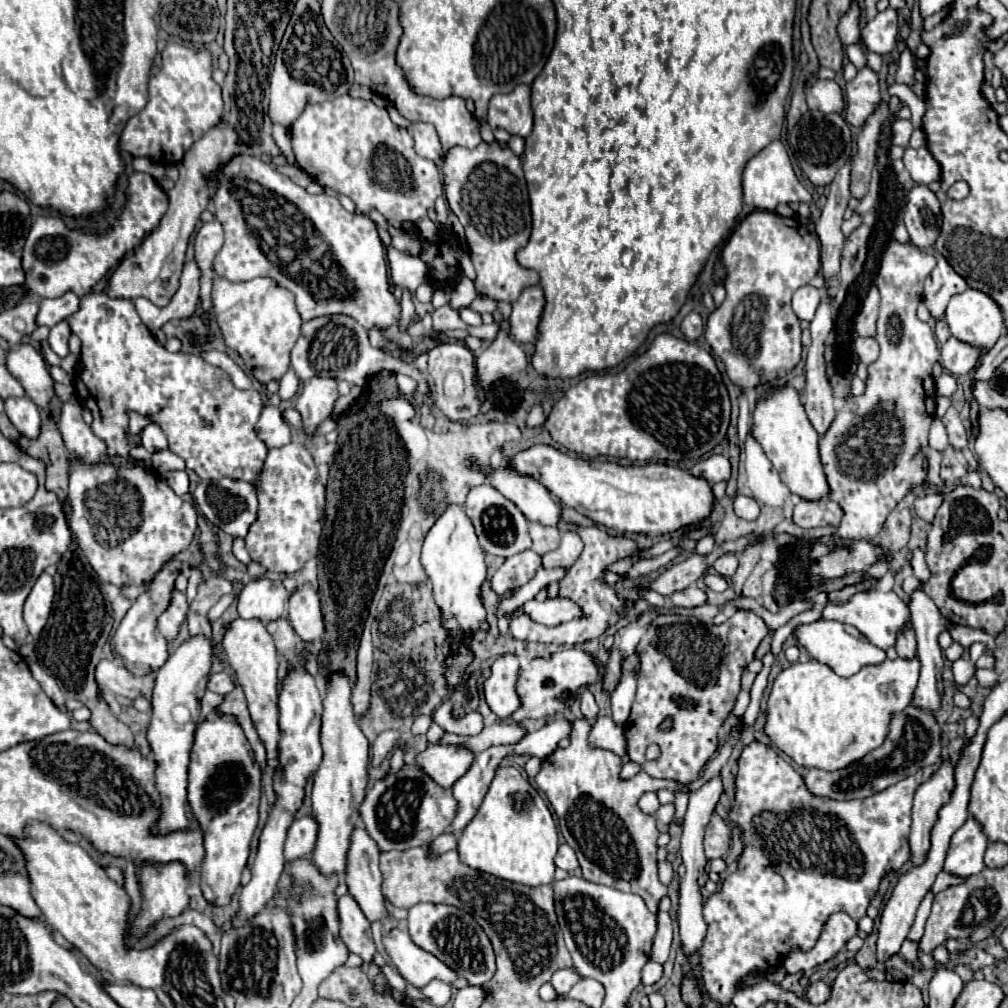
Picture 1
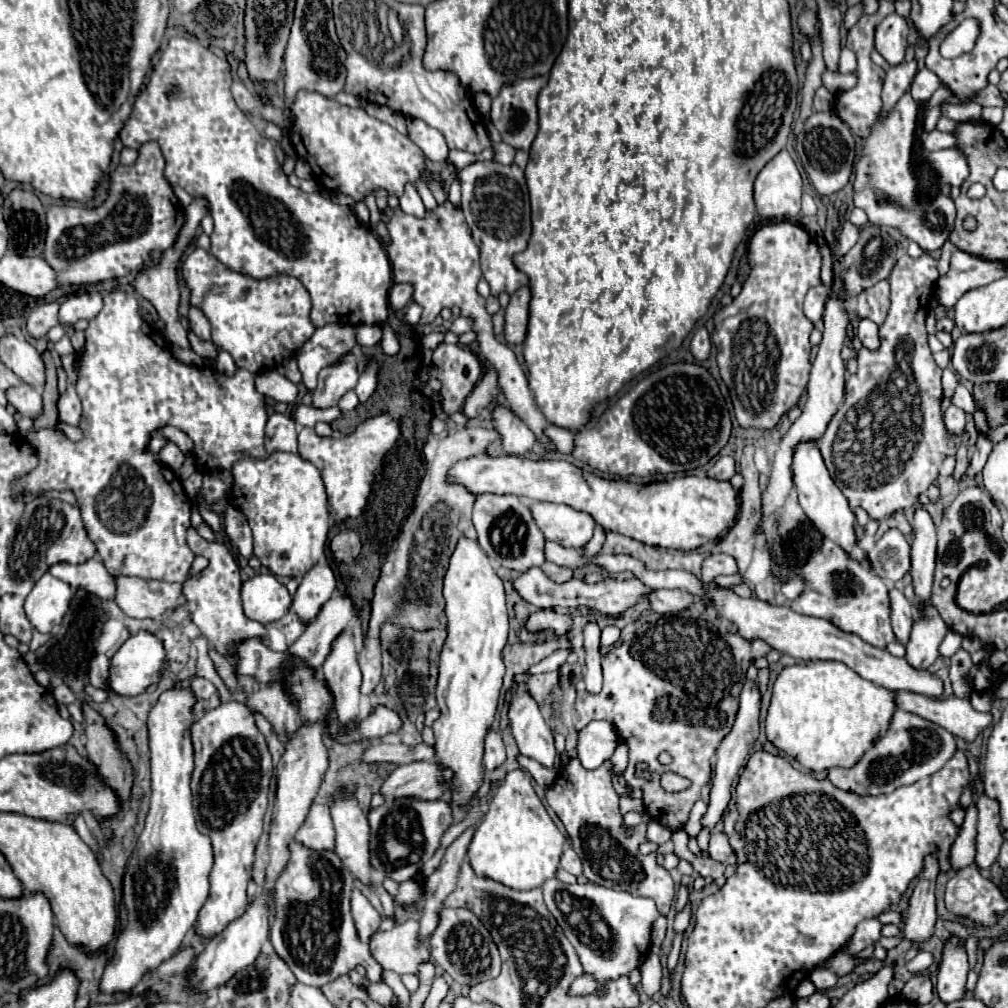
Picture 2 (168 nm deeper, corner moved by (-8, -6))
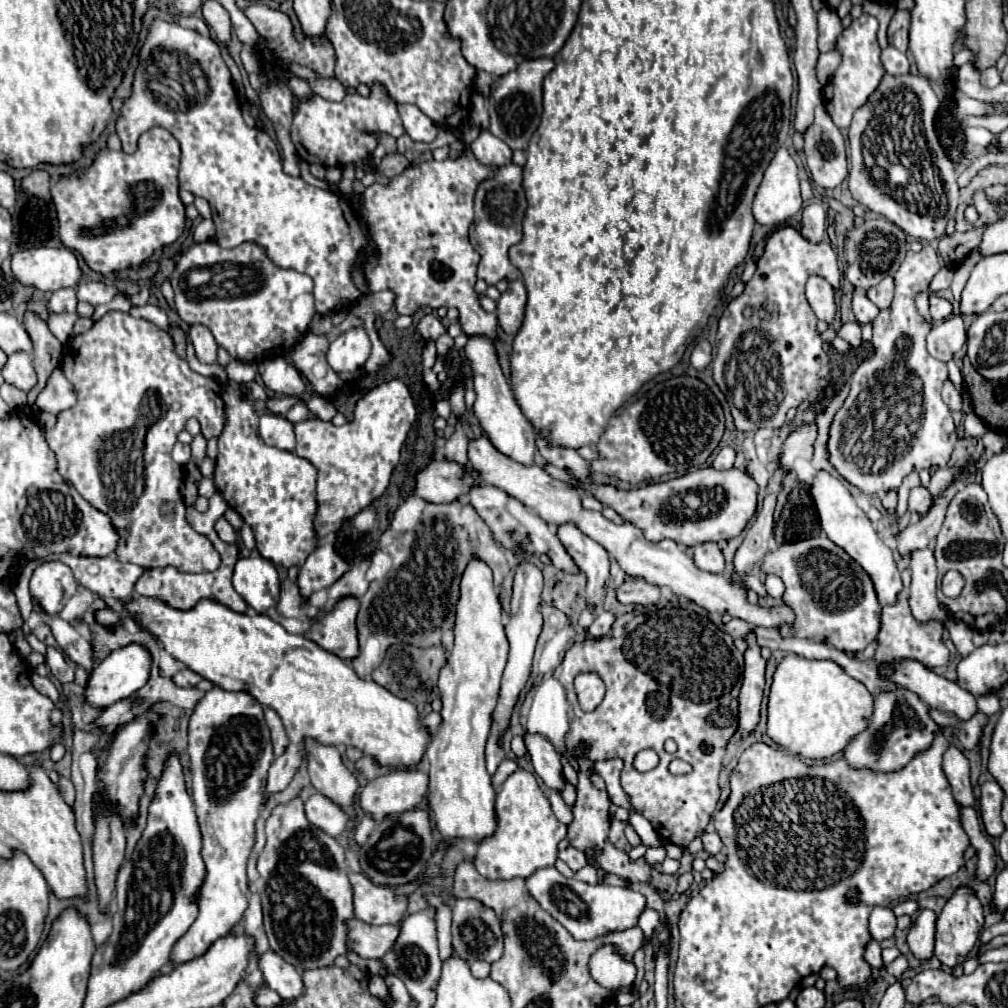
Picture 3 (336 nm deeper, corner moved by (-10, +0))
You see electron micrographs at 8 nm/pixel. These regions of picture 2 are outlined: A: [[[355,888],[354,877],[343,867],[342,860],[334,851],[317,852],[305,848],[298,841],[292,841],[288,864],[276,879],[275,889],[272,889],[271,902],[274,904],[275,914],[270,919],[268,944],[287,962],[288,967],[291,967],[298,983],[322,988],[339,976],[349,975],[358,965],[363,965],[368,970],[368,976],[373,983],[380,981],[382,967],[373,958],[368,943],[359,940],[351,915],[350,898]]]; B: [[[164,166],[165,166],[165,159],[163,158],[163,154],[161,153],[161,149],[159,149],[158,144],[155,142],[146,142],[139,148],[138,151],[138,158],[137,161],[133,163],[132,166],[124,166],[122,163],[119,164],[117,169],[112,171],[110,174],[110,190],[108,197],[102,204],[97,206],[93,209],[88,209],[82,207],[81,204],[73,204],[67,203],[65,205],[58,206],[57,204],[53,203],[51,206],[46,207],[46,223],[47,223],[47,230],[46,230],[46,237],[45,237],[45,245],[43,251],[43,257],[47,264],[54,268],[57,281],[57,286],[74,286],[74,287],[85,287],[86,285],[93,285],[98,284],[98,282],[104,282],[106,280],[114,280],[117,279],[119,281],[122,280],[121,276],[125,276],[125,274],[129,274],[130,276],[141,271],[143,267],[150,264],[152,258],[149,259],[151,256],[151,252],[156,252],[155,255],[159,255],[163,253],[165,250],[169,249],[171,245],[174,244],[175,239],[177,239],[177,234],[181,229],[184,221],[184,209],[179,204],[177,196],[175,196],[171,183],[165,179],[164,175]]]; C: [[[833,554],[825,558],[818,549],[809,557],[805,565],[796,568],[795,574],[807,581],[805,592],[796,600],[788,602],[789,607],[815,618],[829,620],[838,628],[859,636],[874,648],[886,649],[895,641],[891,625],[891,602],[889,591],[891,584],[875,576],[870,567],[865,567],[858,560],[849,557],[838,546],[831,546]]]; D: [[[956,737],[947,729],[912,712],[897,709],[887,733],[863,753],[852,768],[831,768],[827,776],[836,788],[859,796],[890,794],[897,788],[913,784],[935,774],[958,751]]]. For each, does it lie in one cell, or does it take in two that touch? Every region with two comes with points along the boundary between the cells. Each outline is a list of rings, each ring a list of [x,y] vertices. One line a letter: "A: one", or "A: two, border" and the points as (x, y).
A: one
B: one
C: one
D: one

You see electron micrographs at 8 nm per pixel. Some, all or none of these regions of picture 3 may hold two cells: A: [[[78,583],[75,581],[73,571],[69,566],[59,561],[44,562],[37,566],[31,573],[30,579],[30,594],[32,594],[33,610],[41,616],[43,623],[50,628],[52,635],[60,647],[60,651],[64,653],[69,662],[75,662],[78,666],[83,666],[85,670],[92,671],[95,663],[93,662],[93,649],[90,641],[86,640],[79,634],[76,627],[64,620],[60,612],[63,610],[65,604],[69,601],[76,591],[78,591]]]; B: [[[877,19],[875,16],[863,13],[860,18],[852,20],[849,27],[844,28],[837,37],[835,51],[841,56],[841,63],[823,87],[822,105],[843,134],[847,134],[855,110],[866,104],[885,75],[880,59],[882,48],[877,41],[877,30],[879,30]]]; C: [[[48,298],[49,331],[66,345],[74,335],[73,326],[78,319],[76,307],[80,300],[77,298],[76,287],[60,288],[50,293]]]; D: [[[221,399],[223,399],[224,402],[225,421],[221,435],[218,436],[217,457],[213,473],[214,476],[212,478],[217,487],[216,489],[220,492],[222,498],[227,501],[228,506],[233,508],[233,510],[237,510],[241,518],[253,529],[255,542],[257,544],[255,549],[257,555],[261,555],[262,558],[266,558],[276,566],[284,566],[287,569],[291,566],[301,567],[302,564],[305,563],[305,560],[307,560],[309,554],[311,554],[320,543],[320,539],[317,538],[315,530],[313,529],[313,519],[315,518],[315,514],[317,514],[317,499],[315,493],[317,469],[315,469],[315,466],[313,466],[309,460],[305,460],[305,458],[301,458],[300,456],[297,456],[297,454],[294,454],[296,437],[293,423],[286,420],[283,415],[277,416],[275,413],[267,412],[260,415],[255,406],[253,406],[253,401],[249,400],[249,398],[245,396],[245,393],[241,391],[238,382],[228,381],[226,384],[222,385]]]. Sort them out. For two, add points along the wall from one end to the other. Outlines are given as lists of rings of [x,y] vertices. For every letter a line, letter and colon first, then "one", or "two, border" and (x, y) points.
A: two, border (34, 601), (46, 613), (59, 614)
B: one
C: two, border (48, 309), (54, 312), (75, 313)
D: two, border (260, 415), (258, 423), (258, 433), (260, 436), (269, 445), (293, 452)

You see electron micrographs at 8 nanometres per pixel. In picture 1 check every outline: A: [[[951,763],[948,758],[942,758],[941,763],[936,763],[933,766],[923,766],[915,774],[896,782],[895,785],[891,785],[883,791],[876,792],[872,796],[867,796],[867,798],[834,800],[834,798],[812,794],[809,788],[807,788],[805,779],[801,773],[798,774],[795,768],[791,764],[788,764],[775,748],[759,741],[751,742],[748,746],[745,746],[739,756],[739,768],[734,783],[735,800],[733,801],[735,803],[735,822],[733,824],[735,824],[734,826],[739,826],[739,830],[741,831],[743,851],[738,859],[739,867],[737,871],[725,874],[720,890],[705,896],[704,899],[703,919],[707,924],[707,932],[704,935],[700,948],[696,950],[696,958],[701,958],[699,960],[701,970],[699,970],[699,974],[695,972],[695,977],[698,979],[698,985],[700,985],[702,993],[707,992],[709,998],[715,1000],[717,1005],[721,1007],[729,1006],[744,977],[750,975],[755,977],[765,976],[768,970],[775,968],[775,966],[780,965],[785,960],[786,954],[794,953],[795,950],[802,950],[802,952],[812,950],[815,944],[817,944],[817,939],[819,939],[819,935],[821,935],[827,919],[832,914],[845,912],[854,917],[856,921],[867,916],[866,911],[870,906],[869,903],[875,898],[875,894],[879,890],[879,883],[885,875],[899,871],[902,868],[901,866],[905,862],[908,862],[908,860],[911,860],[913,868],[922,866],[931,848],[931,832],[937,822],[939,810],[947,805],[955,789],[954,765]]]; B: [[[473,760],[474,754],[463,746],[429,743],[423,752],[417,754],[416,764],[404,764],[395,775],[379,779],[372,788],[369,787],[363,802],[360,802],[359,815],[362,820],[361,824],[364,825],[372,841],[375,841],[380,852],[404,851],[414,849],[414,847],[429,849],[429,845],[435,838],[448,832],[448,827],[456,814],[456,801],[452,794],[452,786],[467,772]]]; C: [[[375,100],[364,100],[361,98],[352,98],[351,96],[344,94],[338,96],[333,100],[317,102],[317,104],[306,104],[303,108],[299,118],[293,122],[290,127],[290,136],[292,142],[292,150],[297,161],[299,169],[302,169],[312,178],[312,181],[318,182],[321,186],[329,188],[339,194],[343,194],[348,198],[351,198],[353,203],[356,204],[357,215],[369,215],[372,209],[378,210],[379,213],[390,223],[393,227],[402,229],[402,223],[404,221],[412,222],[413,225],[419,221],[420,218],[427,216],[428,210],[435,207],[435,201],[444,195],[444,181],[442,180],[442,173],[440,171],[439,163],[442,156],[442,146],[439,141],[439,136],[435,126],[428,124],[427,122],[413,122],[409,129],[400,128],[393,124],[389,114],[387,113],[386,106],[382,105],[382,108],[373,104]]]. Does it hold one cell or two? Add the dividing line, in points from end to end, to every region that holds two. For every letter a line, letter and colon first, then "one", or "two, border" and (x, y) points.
A: two, border (940, 763), (938, 768), (913, 795), (908, 836), (910, 859)
B: two, border (415, 765), (437, 784), (451, 789)
C: two, border (408, 129), (408, 133), (413, 140), (413, 149), (421, 157), (431, 159), (438, 164)

